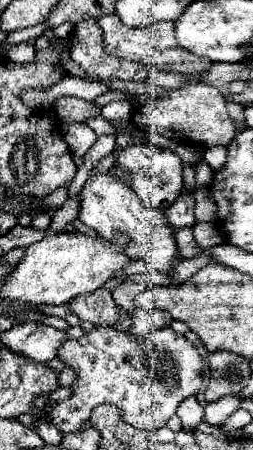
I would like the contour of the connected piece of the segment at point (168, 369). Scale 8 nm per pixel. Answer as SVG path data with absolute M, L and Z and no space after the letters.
M97 325L83 333L79 339L63 341L57 357L75 371L75 381L71 385L71 397L61 401L49 401L49 423L61 433L75 433L87 427L91 411L101 403L113 403L121 409L121 415L127 423L139 429L157 429L163 427L171 415L175 415L177 405L195 395L201 389L203 381L203 359L189 339L175 333L171 327L157 329L145 337L137 337L131 331L119 331L111 325Z

